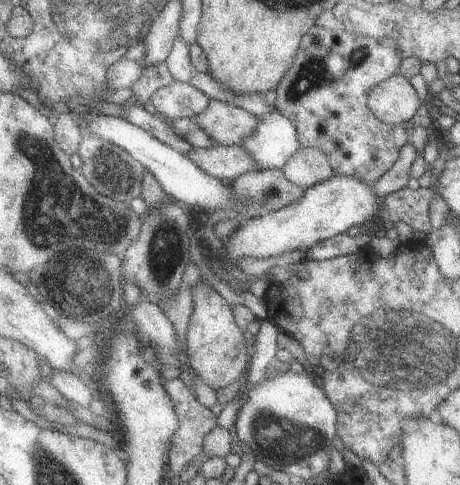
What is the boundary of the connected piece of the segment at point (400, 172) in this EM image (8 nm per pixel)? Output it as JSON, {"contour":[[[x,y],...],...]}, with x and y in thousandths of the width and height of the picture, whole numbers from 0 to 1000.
{"contour":[[[889,295],[870,303],[865,328],[857,332],[857,340],[852,340],[843,353],[835,353],[835,359],[826,361],[822,369],[804,377],[809,398],[813,398],[822,410],[837,410],[839,402],[885,386],[891,342],[907,318],[904,307]]]}

